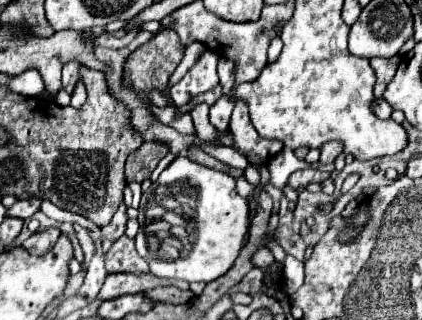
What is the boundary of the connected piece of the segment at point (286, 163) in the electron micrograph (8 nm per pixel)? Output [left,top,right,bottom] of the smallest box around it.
[268,147,335,189]

